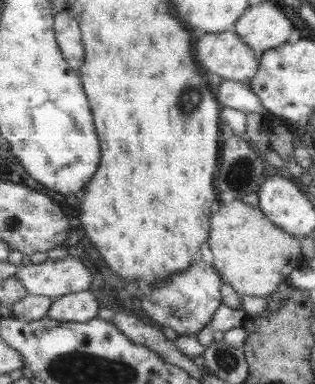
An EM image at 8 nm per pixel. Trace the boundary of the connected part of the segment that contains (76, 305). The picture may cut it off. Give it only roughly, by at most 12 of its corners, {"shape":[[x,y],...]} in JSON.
{"shape":[[85,290],[56,298],[48,316],[88,322],[100,300]]}

